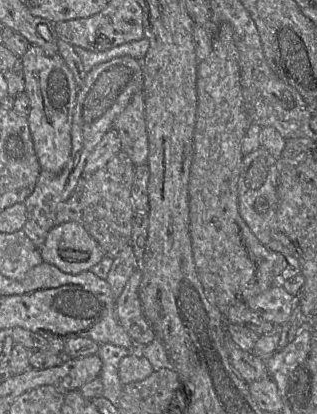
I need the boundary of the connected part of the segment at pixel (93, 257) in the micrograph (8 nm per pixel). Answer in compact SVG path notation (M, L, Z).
M75 221L54 226L40 251L43 261L69 274L88 271L105 256L98 242Z

